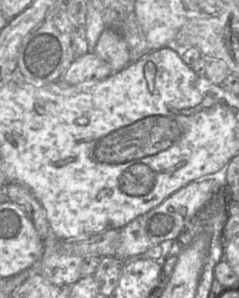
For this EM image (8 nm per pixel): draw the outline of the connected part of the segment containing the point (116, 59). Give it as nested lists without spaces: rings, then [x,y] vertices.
[[[113,28],[103,30],[93,52],[110,65],[113,73],[121,71],[131,62],[126,41]]]

